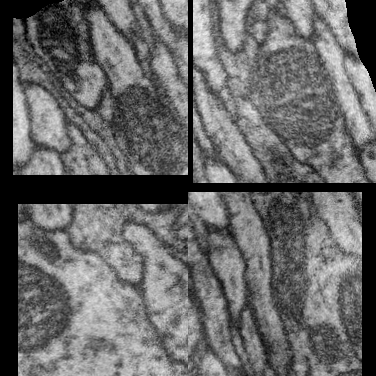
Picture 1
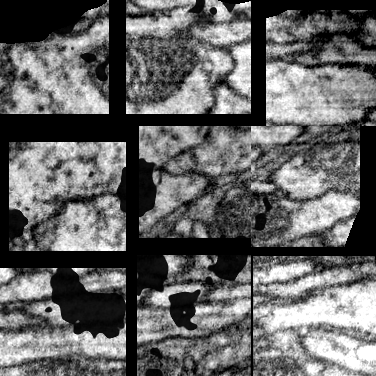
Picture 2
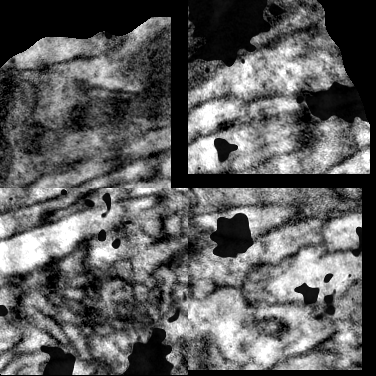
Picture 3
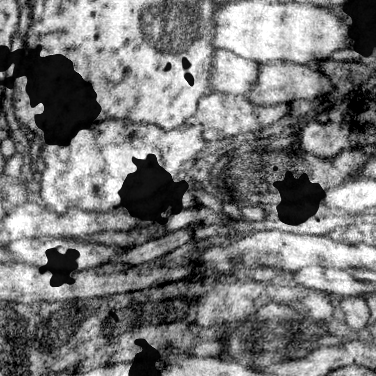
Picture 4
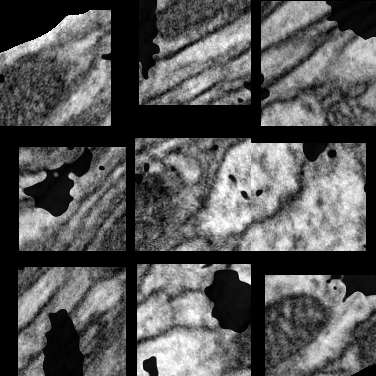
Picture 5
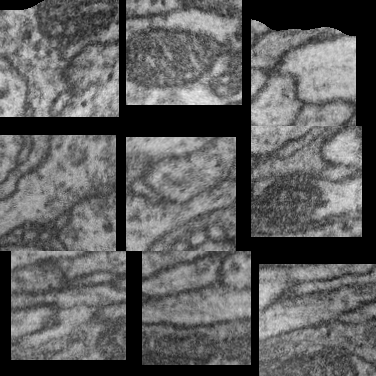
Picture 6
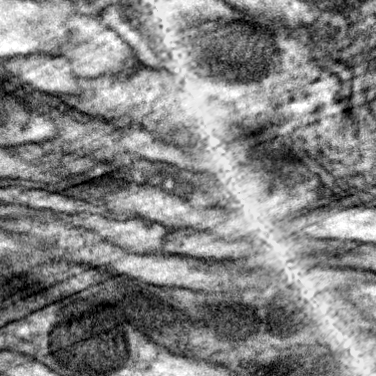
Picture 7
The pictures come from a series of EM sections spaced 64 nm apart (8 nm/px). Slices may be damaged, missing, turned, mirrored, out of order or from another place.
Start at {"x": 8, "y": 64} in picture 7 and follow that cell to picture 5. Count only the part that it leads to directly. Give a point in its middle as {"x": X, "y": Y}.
{"x": 154, "y": 315}

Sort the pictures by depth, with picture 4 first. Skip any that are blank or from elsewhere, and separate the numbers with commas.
4, 5, 2, 1, 6, 7, 3

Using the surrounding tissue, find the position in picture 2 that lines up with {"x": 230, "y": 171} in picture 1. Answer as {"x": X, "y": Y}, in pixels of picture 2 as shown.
{"x": 209, "y": 303}

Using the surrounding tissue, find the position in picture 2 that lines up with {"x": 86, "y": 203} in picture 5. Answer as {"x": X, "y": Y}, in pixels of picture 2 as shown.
{"x": 274, "y": 289}

